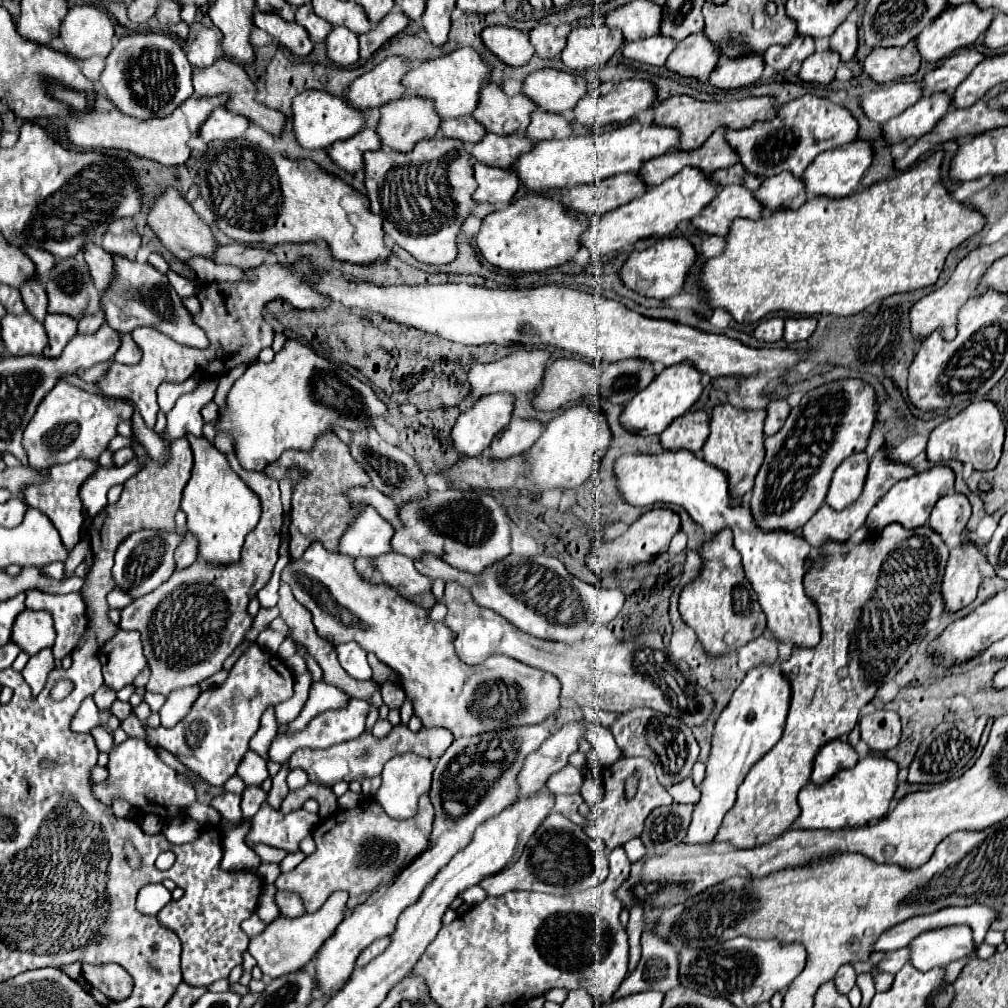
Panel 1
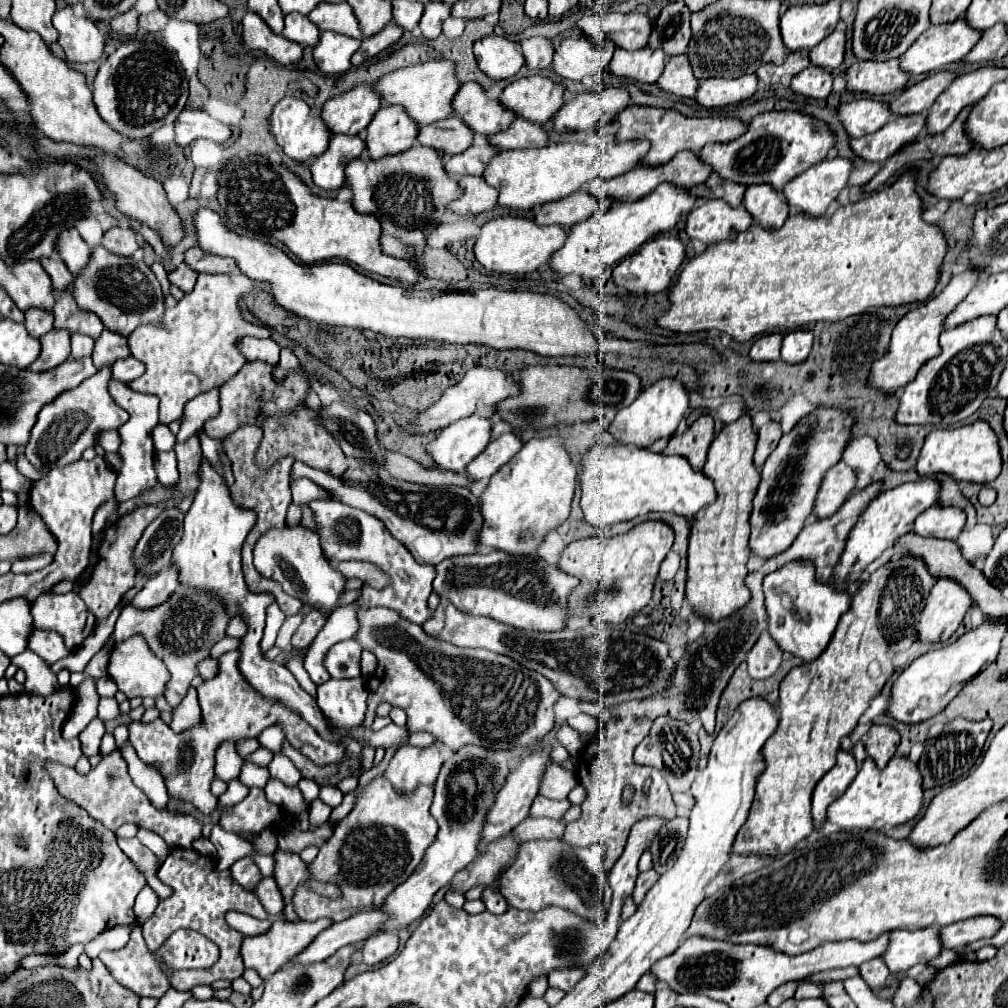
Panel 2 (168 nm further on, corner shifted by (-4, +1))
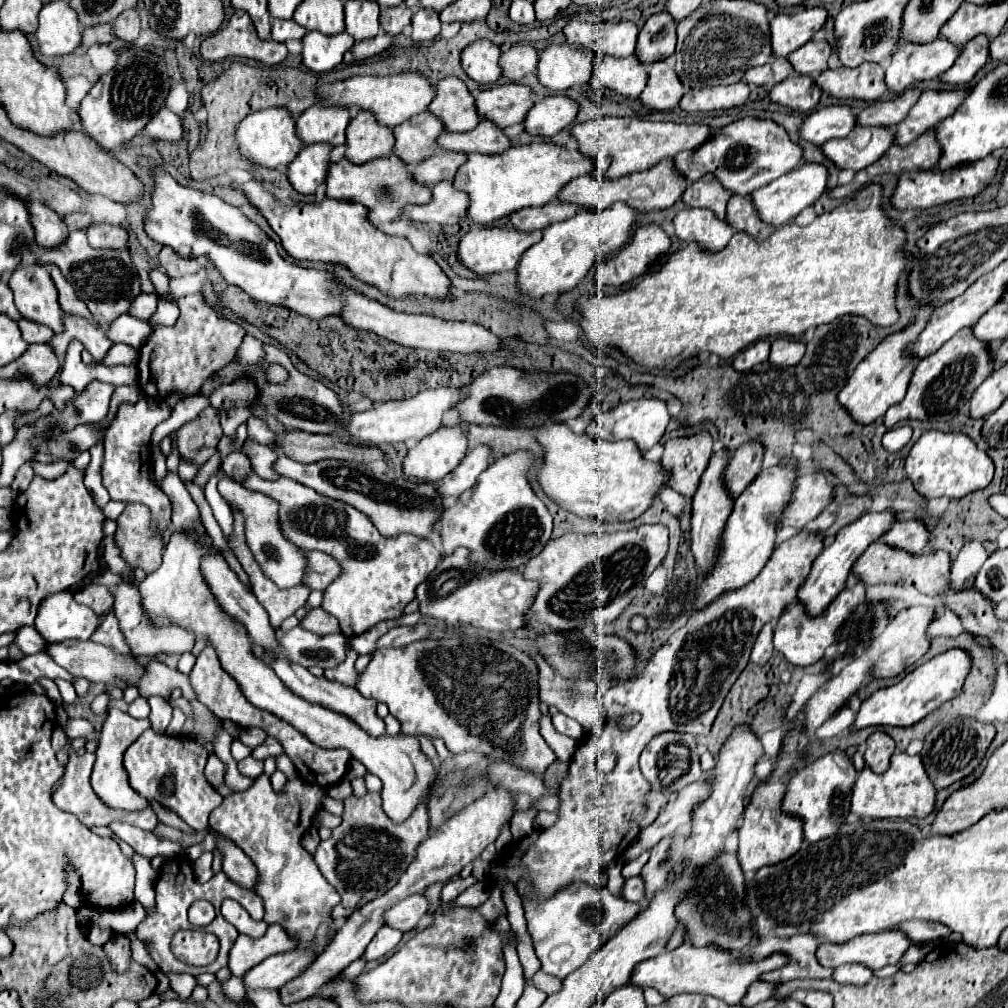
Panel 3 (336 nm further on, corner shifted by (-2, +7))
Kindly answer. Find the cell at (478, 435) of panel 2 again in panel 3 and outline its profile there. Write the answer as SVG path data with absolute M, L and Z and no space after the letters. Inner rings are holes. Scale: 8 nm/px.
M438 428L408 450L402 472L414 482L438 482L460 464L466 448L468 444L462 428Z

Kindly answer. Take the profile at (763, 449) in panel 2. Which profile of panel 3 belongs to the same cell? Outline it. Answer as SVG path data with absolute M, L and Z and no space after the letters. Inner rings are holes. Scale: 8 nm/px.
M756 442L742 444L732 456L730 462L724 470L724 486L732 500L752 484L752 480L758 476L760 466L762 466L762 446Z

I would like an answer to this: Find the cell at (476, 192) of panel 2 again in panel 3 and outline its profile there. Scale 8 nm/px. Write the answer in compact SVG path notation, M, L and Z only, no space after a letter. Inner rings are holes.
M438 182L432 186L432 200L422 206L412 206L404 208L402 216L404 220L410 222L420 222L420 224L456 224L468 208L468 196L452 186L452 182Z

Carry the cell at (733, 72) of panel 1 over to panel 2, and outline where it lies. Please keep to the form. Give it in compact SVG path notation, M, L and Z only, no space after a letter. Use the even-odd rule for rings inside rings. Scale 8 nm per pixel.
M744 74L742 78L706 78L696 92L698 104L706 108L728 106L750 98L758 88L756 74Z

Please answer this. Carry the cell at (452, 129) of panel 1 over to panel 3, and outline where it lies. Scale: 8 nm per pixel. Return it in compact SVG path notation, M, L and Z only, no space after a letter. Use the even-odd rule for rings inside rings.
M422 112L394 128L394 154L406 166L416 166L438 150L436 138L444 132L442 122L430 112Z

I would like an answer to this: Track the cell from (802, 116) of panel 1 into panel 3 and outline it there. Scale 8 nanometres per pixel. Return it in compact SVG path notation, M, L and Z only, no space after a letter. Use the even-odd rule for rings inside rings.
M742 118L732 122L718 132L714 132L698 150L680 152L674 156L674 170L688 182L700 180L704 174L714 174L718 182L738 196L748 196L756 188L776 180L784 172L790 172L802 160L802 150L798 144L790 142L786 130L772 120Z

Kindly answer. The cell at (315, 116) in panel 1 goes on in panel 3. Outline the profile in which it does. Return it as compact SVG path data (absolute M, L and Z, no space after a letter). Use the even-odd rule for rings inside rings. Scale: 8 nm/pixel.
M268 108L268 110L252 112L236 126L236 132L234 132L234 140L236 140L240 156L258 166L266 166L274 170L286 168L304 146L300 144L300 138L296 136L294 124L296 124L294 118L284 108Z

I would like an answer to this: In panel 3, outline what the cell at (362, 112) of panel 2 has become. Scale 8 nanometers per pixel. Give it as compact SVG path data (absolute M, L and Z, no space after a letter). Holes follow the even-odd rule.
M314 104L306 108L306 112L300 114L296 120L296 136L308 146L308 144L332 144L340 146L344 144L344 130L350 122L350 110L338 108L338 106L322 106Z

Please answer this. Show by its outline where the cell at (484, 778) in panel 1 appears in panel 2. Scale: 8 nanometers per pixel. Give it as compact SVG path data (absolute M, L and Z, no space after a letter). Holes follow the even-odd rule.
M464 746L456 750L444 764L434 784L434 802L432 816L438 822L440 830L436 840L426 850L426 856L418 864L418 870L394 888L394 894L386 898L384 906L378 908L388 914L388 920L380 926L380 932L402 930L414 920L422 918L426 908L432 904L434 894L446 886L452 876L466 868L478 854L478 838L482 838L482 818L486 818L486 810L494 806L494 794L506 782L510 774L510 762L516 758L516 748L512 750L484 750L482 746Z

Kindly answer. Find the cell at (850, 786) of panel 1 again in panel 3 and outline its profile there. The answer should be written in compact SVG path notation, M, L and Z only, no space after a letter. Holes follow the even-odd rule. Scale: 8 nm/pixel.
M894 752L888 772L874 774L870 768L864 768L858 774L858 780L852 792L852 811L848 813L840 828L844 824L862 822L864 818L860 816L878 818L878 820L882 818L924 818L934 810L934 804L936 804L936 788L932 780L928 778L920 756Z

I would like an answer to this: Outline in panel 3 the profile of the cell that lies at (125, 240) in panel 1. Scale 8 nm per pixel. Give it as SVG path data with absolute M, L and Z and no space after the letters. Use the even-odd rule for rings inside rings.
M100 224L100 226L88 226L86 228L88 242L92 248L112 248L112 250L122 250L126 248L128 242L128 232L122 226L110 226L110 224Z

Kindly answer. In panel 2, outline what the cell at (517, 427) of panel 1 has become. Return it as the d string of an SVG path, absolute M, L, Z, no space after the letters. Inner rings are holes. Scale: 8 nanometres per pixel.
M502 434L500 438L492 440L486 450L474 458L466 472L472 480L480 482L480 480L488 480L490 476L494 476L506 462L510 462L510 458L514 458L514 454L518 454L518 450L524 446L524 442L520 440L520 436L516 434Z

